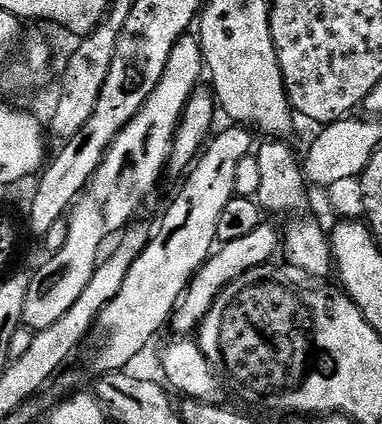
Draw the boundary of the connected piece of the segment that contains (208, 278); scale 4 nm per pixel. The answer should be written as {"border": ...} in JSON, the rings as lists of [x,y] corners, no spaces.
{"border":[[[267,222],[260,223],[257,230],[253,230],[253,234],[249,234],[245,238],[237,238],[237,242],[229,242],[222,246],[216,247],[208,256],[207,260],[200,266],[199,271],[188,284],[186,292],[183,293],[183,299],[175,305],[173,313],[173,324],[175,320],[176,333],[191,334],[198,329],[199,323],[205,318],[205,314],[209,314],[209,310],[213,306],[213,302],[221,294],[221,290],[225,290],[225,286],[229,286],[241,274],[245,274],[250,268],[258,268],[266,265],[267,260],[274,252],[278,253],[281,248],[281,232],[275,229],[273,225]]]}

